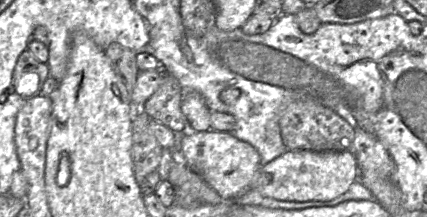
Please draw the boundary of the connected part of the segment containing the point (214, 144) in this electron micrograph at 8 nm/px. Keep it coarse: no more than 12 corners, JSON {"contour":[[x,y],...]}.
{"contour":[[187,129],[179,157],[224,201],[251,188],[258,151],[230,132]]}

